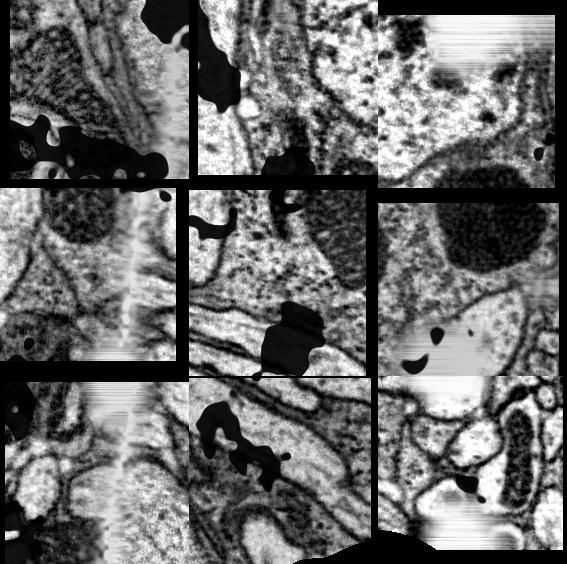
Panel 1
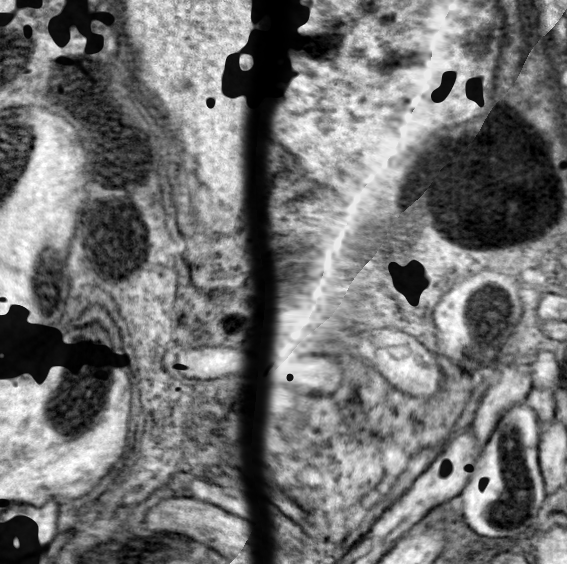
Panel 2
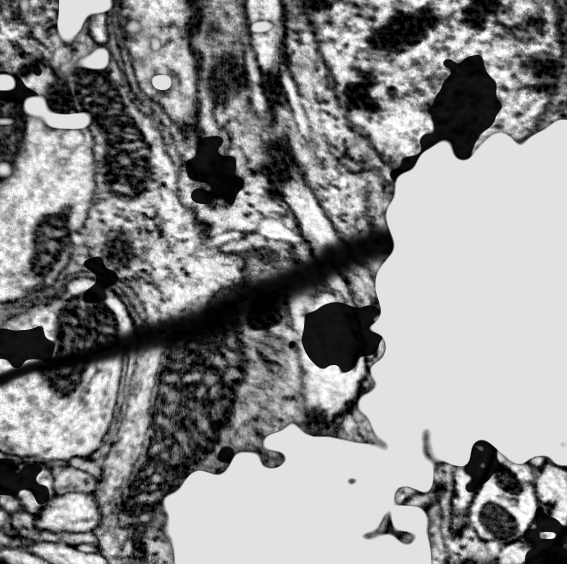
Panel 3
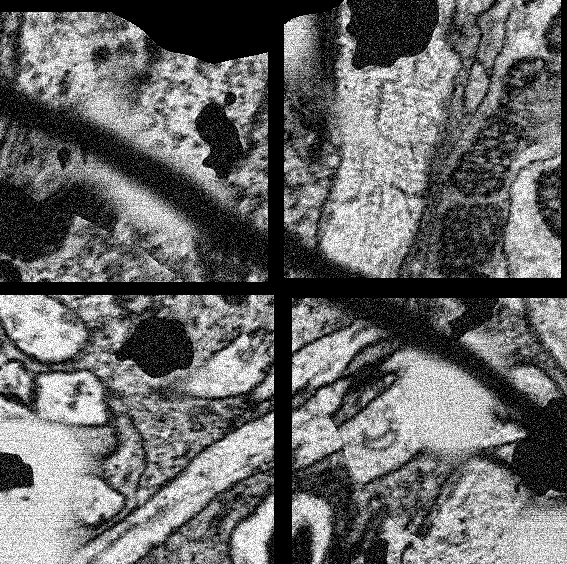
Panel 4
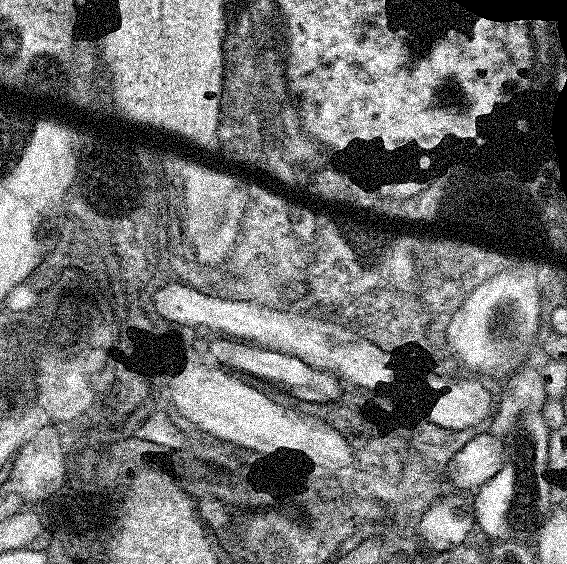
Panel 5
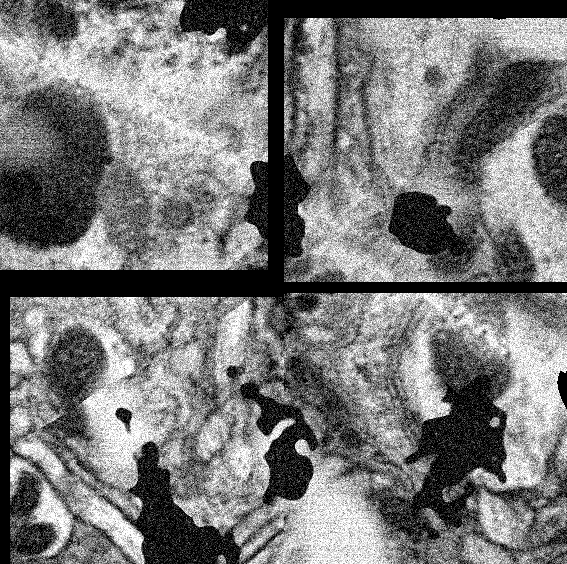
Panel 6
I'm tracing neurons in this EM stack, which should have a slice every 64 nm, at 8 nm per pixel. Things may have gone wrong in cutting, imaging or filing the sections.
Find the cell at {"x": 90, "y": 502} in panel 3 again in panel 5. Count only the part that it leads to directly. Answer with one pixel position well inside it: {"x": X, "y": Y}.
{"x": 14, "y": 533}

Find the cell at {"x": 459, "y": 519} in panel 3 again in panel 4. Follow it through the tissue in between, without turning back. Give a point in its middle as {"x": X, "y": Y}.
{"x": 11, "y": 379}

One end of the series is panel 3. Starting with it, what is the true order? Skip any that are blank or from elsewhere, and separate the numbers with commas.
3, 6, 2, 5, 1, 4

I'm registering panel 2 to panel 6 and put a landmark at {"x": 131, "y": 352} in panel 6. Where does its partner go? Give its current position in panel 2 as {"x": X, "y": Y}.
{"x": 437, "y": 312}

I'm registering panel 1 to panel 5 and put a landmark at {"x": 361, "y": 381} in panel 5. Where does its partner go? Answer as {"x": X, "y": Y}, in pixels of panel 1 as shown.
{"x": 348, "y": 394}

